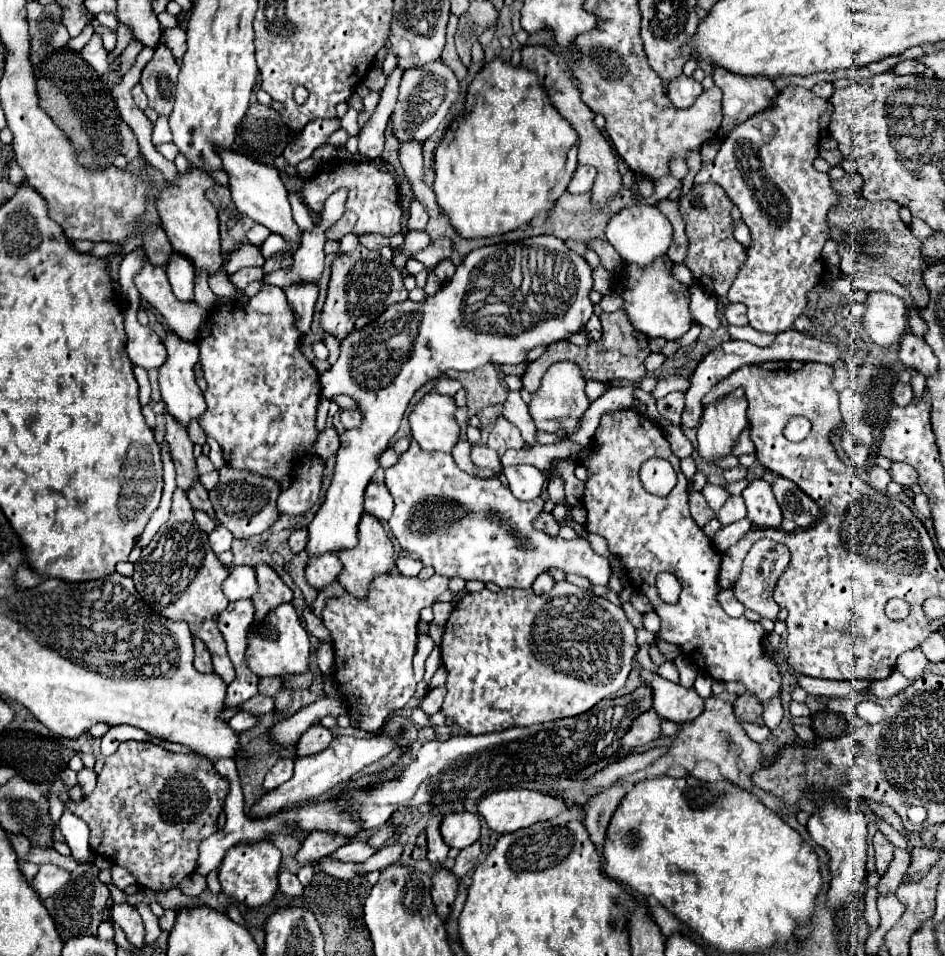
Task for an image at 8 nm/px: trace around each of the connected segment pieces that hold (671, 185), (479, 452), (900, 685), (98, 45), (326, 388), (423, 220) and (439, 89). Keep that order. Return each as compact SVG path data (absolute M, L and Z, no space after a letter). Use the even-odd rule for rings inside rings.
M669 176L669 178L661 178L661 180L655 180L655 194L653 194L651 198L636 197L636 189L633 190L633 188L631 188L631 191L633 196L639 202L643 202L643 204L655 204L655 202L659 202L659 200L667 198L667 196L669 196L669 192L671 192L671 190L675 190L675 188L679 188L679 186L681 186L681 182L679 182L677 178L673 178L673 176Z
M475 444L473 450L471 450L471 460L479 468L487 468L487 470L493 470L493 472L501 472L503 470L499 454L493 448L489 448L489 446Z
M889 676L889 678L881 680L881 682L873 682L869 690L871 690L875 696L887 698L887 696L891 696L891 694L895 694L895 692L901 692L907 684L909 684L909 680L907 680L905 676Z
M97 34L81 50L81 56L95 68L95 72L97 72L97 76L101 80L107 78L107 72L109 72L109 52L103 48L103 42L101 42L101 38Z
M535 236L511 244L495 244L469 252L457 266L453 278L445 282L435 296L427 298L425 302L405 300L397 306L389 306L389 310L385 310L381 318L365 326L365 330L357 330L349 334L349 338L341 340L339 360L319 378L323 396L333 398L337 394L347 394L355 398L363 414L363 424L357 430L345 430L341 434L341 448L337 452L337 466L333 472L331 486L327 490L327 498L307 528L309 536L305 552L309 554L309 558L329 552L339 554L341 550L351 550L357 546L357 526L363 516L361 502L365 486L371 482L375 470L379 468L379 454L389 446L389 440L399 430L409 400L421 386L435 380L447 370L469 372L489 362L521 364L527 360L527 354L535 346L559 342L575 332L585 330L585 324L593 314L593 302L589 300L591 290L591 266L583 256L575 254L561 238ZM503 256L511 256L513 262L519 262L523 272L521 282L517 266L515 270L503 274Z
M415 200L413 204L411 204L411 208L409 208L409 220L407 220L407 230L425 230L425 226L427 226L427 220L429 220L429 216L427 216L427 212L423 210L423 206Z
M429 62L421 68L413 68L407 70L401 78L401 86L399 86L399 102L393 110L393 130L399 138L399 142L403 140L427 140L437 126L445 120L445 116L451 114L451 108L455 106L455 102L459 100L459 82L455 78L455 74L441 62Z

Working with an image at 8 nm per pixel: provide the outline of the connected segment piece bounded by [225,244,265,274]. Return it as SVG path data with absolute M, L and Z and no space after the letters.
M243 244L237 252L231 254L229 258L229 264L225 266L229 274L237 272L239 268L245 268L245 266L263 266L265 258L261 256L261 250L251 246L251 244Z

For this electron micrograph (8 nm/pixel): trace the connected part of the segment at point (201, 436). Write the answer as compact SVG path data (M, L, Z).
M193 422L191 426L187 427L189 437L191 441L196 445L203 446L207 442L207 436L204 430L197 424L197 422Z

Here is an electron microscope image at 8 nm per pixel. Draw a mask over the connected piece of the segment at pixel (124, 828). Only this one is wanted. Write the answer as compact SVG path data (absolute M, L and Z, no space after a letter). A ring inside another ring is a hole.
M127 740L119 744L113 756L105 758L105 766L99 772L93 794L83 798L79 804L69 800L69 808L91 828L91 850L95 854L101 854L129 870L139 886L155 892L167 892L177 888L195 872L199 844L217 832L217 816L223 810L227 792L229 780L221 776L207 758L173 754L149 742Z

